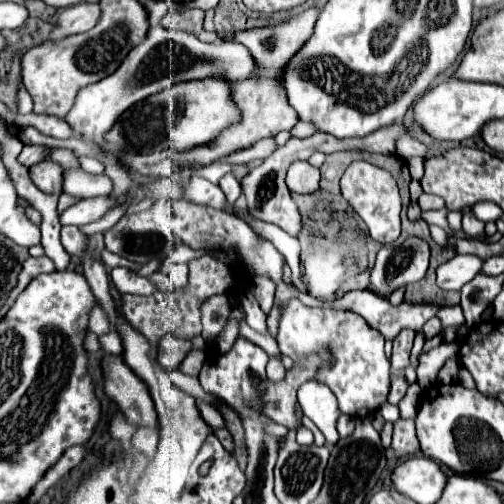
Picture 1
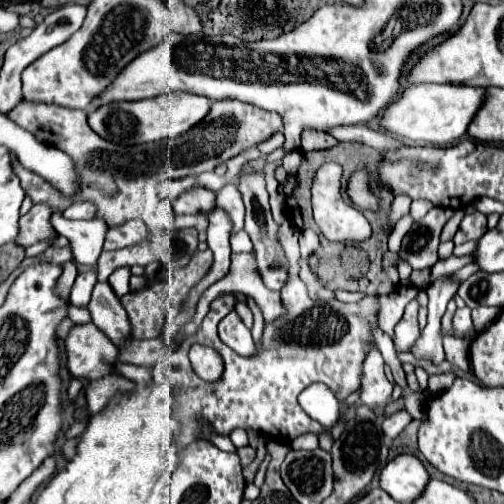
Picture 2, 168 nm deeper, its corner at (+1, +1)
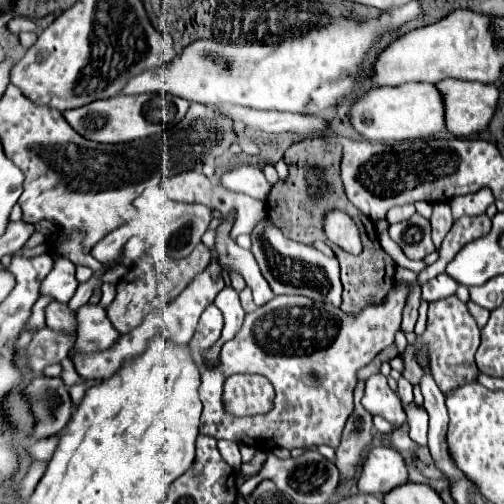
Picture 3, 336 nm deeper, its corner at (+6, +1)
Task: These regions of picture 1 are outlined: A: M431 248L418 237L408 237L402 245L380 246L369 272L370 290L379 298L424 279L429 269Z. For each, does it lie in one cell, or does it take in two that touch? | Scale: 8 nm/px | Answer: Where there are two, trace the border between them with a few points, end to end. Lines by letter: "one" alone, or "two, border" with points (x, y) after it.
A: one

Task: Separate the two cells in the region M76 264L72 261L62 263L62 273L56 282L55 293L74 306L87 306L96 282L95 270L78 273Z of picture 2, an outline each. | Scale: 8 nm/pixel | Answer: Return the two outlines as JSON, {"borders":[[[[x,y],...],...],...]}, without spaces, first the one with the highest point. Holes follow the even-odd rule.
{"borders":[[[[72,261],[62,263],[62,273],[60,279],[56,282],[56,295],[63,296],[66,301],[69,301],[75,277],[78,276],[78,270],[75,265]]],[[[95,270],[78,273],[78,276],[75,277],[75,283],[73,283],[68,302],[74,306],[86,307],[89,304],[97,281],[98,278]]]]}

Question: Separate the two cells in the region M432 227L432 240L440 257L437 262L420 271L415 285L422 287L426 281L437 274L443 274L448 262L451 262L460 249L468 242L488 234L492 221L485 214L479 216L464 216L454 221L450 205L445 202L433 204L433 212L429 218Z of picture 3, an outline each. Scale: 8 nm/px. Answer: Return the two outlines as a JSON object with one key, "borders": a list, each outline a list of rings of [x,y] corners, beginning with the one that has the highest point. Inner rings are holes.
{"borders":[[[[445,202],[433,204],[433,212],[429,221],[432,227],[433,244],[439,249],[444,237],[450,232],[455,222],[450,205]]],[[[486,213],[479,216],[464,216],[462,219],[456,220],[450,232],[444,237],[441,246],[437,249],[440,255],[438,261],[431,266],[428,265],[427,268],[417,274],[418,280],[415,285],[422,287],[426,281],[431,280],[437,274],[443,274],[448,262],[456,257],[464,245],[488,234],[491,227],[492,221]]]]}

